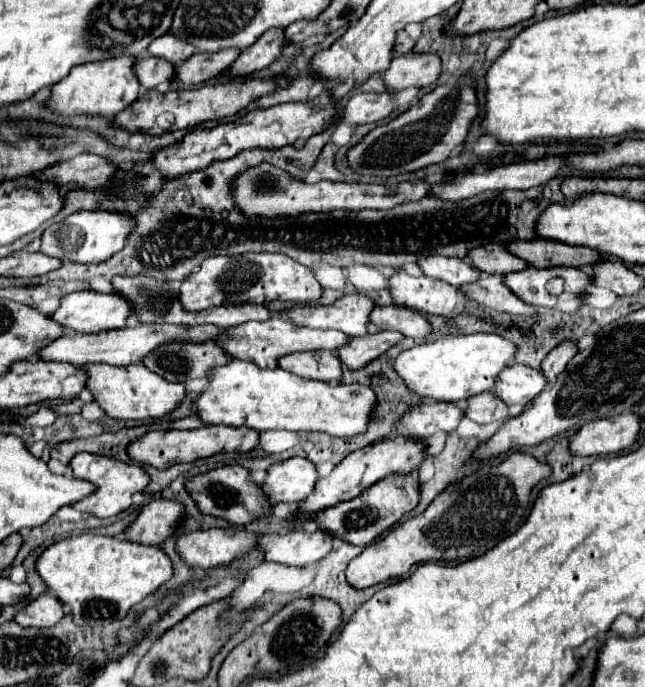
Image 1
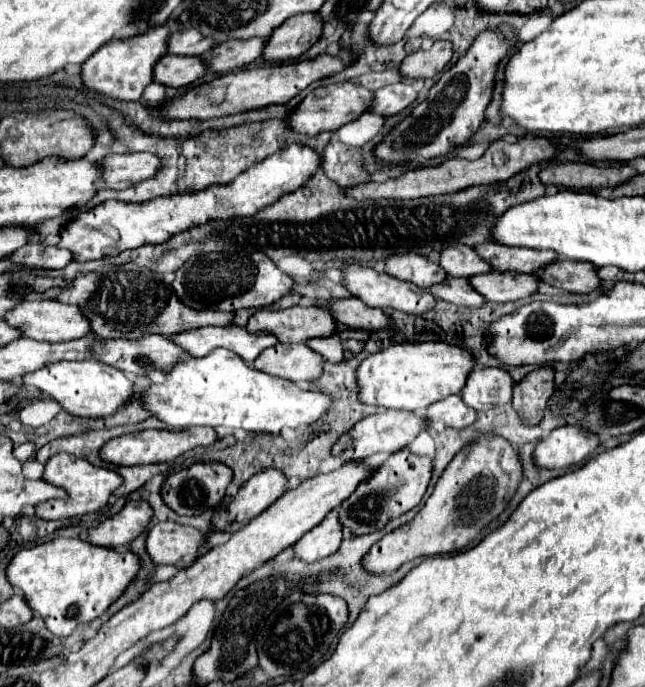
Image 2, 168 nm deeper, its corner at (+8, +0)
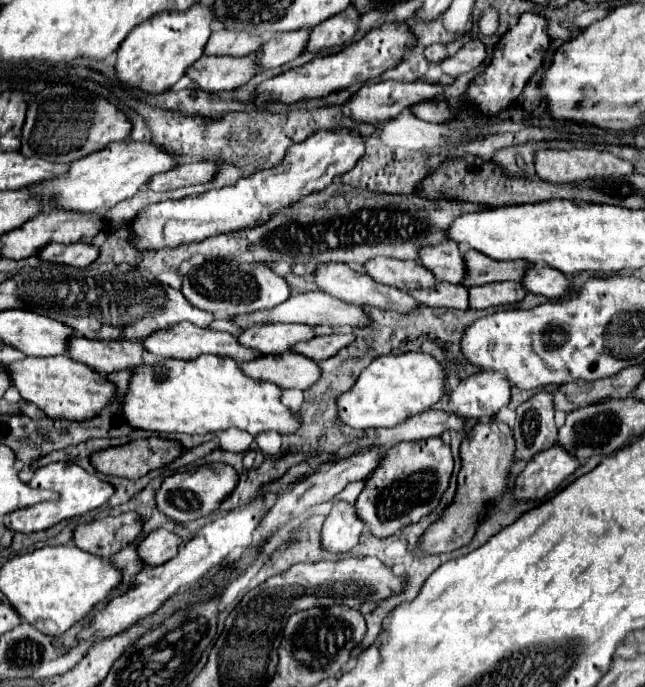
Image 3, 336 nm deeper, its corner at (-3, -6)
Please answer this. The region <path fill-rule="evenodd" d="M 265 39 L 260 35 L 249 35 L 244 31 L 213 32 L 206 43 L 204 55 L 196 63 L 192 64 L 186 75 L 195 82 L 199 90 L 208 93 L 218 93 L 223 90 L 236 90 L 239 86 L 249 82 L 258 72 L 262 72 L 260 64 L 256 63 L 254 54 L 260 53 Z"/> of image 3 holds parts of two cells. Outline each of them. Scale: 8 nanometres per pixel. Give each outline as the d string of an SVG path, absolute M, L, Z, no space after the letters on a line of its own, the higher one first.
M244 31L213 32L206 43L205 56L244 57L260 53L265 39L260 35L249 35Z
M202 55L188 68L186 75L198 85L199 90L218 93L223 90L236 90L262 70L253 55L244 57Z

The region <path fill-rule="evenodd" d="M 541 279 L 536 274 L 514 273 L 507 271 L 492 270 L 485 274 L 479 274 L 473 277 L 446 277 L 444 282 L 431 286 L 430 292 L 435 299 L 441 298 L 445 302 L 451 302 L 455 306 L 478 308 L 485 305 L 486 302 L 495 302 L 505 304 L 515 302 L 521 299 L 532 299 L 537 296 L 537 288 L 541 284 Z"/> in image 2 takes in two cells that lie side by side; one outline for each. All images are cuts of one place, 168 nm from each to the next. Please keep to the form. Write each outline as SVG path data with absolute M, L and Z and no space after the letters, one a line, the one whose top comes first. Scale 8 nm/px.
M492 270L470 277L470 286L486 302L505 304L537 296L541 279L536 274Z
M446 277L444 282L431 286L430 292L435 299L441 298L455 306L478 308L486 303L481 294L470 286L470 277Z

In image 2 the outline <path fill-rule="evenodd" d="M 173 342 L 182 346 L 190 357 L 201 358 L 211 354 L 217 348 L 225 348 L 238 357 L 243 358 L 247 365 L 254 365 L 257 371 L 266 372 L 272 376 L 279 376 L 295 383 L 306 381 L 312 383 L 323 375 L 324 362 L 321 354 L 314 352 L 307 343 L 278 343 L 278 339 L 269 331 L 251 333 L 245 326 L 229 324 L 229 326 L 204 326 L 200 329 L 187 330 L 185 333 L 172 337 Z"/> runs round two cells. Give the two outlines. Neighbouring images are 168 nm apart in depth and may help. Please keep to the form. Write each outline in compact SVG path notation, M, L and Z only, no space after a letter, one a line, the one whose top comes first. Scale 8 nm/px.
M232 323L229 326L204 326L187 330L176 334L172 340L182 346L190 357L201 358L217 348L225 348L238 354L249 366L254 365L255 359L263 350L278 343L278 339L269 331L251 333L245 326Z
M277 343L259 354L254 368L295 383L312 383L323 375L325 361L307 343Z

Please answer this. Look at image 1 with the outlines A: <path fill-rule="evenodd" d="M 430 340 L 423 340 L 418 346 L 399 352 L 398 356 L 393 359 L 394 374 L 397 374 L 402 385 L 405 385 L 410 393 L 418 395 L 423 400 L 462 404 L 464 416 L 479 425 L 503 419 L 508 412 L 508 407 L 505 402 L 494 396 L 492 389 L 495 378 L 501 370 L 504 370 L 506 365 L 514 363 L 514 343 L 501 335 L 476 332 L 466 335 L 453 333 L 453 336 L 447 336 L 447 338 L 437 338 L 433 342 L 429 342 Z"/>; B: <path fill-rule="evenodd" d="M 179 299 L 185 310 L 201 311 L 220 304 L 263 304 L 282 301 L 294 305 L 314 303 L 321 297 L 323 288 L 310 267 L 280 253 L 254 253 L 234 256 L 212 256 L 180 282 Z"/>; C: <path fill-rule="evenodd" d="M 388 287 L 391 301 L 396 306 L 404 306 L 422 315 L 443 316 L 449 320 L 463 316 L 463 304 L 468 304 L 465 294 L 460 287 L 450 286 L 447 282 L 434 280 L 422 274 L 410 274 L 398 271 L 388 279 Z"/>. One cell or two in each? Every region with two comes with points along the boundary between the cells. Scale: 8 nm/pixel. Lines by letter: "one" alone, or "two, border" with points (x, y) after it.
A: two, border (491, 391), (487, 390), (476, 393), (462, 404)
B: one
C: one

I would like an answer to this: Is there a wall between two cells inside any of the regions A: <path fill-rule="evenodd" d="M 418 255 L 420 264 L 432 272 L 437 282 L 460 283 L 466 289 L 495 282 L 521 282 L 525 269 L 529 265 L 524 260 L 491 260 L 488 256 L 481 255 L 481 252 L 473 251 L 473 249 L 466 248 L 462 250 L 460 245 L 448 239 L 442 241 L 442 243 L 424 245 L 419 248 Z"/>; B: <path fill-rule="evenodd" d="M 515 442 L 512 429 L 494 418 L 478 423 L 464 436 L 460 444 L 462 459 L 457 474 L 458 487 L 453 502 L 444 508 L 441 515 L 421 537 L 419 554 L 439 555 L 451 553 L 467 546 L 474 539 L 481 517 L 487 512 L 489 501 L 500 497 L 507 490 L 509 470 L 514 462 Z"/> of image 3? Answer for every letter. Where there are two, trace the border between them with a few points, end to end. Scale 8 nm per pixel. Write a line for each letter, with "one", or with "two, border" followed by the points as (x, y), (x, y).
A: two, border (462, 250), (465, 273), (459, 282)
B: one

